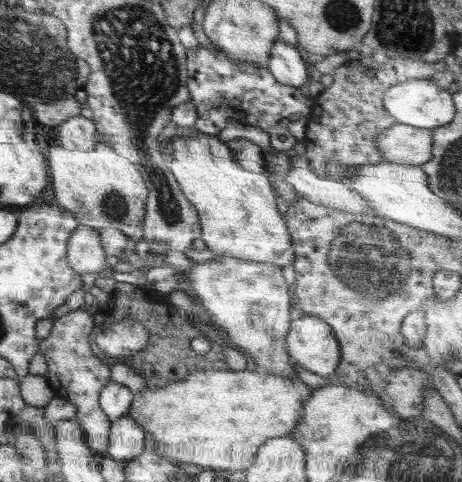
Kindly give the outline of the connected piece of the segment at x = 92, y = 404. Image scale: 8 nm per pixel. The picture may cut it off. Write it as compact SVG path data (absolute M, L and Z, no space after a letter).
M79 308L54 320L49 336L40 340L38 352L45 357L48 371L48 383L54 390L54 396L64 398L77 407L74 417L83 428L85 443L92 451L105 452L109 445L110 419L102 411L99 394L106 383L110 381L111 366L102 362L100 357L92 353L88 336L94 328L93 314Z

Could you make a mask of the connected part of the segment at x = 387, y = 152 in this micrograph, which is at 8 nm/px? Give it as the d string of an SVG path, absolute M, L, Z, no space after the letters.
M404 123L378 133L376 148L385 161L396 164L422 166L432 158L432 129L419 129Z

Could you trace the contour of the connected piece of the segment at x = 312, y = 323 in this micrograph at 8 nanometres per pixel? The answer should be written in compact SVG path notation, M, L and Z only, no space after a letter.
M304 314L297 320L291 320L289 331L286 333L286 346L289 356L306 370L327 378L334 377L336 367L340 363L340 346L334 336L334 330L321 318Z

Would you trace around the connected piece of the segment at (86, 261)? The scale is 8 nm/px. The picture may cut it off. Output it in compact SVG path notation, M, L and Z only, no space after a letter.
M78 224L67 244L67 261L72 270L90 280L99 272L110 270L100 242L99 229Z

